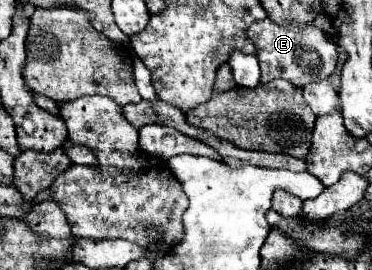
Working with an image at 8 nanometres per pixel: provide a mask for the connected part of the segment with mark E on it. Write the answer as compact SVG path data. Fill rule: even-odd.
M270 17L262 21L254 21L246 35L256 43L258 47L258 61L262 79L260 83L268 83L274 79L286 79L296 87L304 87L306 83L320 81L322 77L330 77L334 73L338 51L332 37L322 33L320 29L314 29L306 23L276 23Z

